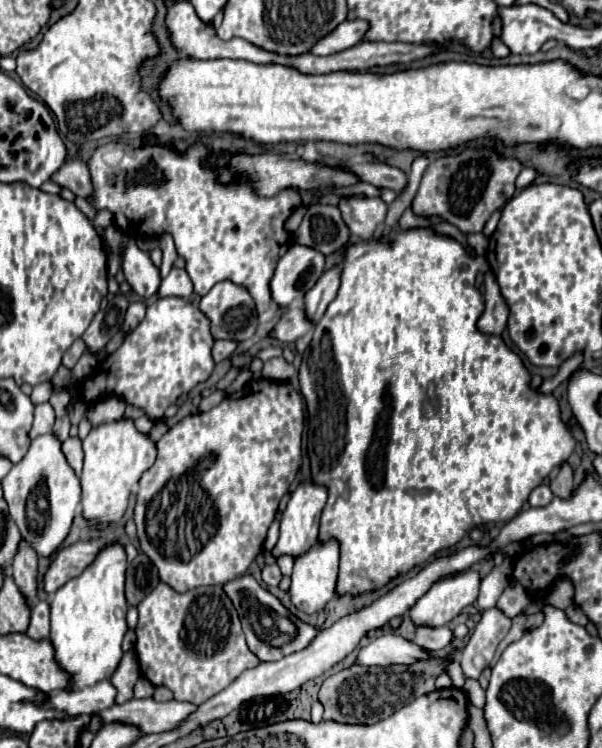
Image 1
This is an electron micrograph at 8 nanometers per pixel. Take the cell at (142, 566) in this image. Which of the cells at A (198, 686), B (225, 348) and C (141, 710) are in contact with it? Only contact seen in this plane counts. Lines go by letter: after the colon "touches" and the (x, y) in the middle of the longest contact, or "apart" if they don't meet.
A: touches (148, 594)
B: apart
C: apart

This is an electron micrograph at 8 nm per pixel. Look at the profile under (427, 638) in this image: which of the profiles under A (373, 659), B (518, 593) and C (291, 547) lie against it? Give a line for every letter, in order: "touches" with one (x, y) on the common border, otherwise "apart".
A: touches (423, 647)
B: apart
C: apart

